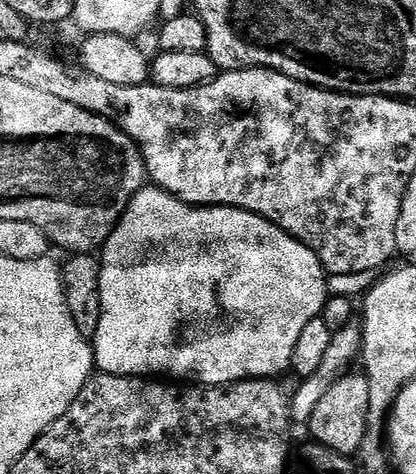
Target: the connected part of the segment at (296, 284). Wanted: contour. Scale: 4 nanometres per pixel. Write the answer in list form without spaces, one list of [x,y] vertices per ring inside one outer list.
[[[145,186],[131,199],[113,234],[109,234],[101,249],[101,326],[97,326],[97,334],[93,338],[96,369],[118,376],[152,376],[170,378],[175,382],[192,380],[199,386],[279,378],[282,372],[291,372],[293,346],[297,346],[301,330],[305,330],[305,325],[313,322],[313,318],[323,315],[323,307],[329,295],[327,280],[329,281],[329,273],[323,268],[317,254],[300,240],[290,236],[275,221],[246,212],[243,208],[186,204],[165,190]]]

